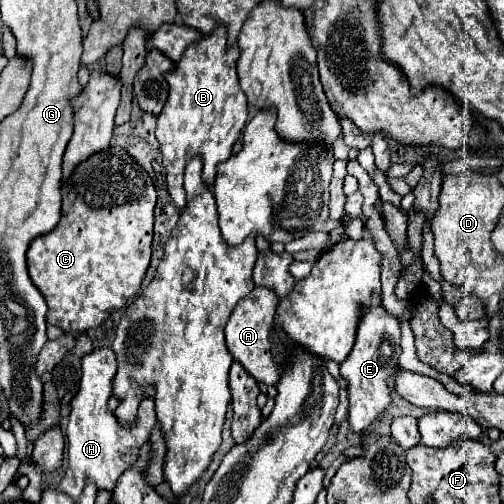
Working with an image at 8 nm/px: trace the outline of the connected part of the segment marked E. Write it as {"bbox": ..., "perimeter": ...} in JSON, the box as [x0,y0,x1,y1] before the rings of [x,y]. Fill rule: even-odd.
{"bbox":[340,308,400,432],"perimeter":[[[370,308],[358,326],[356,344],[350,356],[340,364],[340,374],[348,380],[348,422],[352,432],[368,428],[392,402],[392,380],[398,374],[400,356],[400,320],[384,308]]]}

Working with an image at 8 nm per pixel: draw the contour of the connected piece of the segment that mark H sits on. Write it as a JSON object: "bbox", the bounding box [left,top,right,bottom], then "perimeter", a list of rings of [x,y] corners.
{"bbox":[58,348,156,500],"perimeter":[[[96,348],[82,360],[80,390],[72,398],[70,422],[68,422],[68,468],[58,488],[78,500],[86,482],[96,484],[98,490],[114,492],[118,478],[132,468],[140,456],[140,448],[150,440],[152,428],[156,426],[154,400],[146,398],[138,408],[138,424],[130,430],[122,428],[116,416],[108,410],[106,402],[112,396],[112,378],[116,372],[116,356],[112,348]]]}

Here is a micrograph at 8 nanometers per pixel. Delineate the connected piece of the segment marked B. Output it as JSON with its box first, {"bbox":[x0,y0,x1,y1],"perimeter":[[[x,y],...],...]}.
{"bbox":[156,28,248,212],"perimeter":[[[216,28],[210,36],[192,44],[176,70],[166,74],[170,84],[168,100],[158,114],[156,138],[160,142],[160,152],[164,156],[166,184],[174,206],[182,212],[186,206],[186,192],[182,186],[182,176],[186,164],[194,158],[202,158],[202,180],[206,186],[214,184],[216,166],[232,156],[232,146],[242,136],[248,120],[246,96],[238,84],[236,60],[240,50],[226,46],[226,28]]]}

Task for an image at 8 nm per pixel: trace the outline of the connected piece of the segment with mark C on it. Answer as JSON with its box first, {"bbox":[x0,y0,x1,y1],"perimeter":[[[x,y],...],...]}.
{"bbox":[28,146,156,334],"perimeter":[[[112,146],[74,170],[74,176],[62,188],[62,198],[62,220],[58,228],[46,236],[38,236],[38,240],[30,244],[28,272],[50,308],[46,316],[48,324],[64,332],[80,334],[104,324],[114,310],[126,306],[130,298],[140,294],[152,256],[156,190],[148,172],[124,148]]]}

